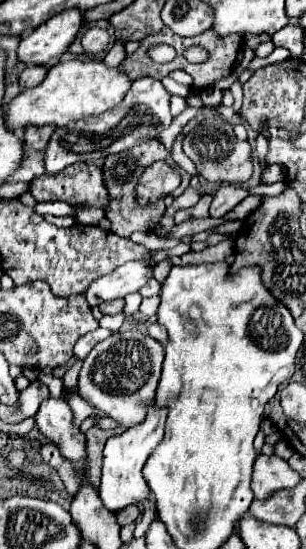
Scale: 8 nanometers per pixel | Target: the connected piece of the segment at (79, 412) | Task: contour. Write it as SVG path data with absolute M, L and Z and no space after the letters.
M71 393L65 397L65 399L73 411L75 426L81 426L82 422L84 421L84 416L87 415L86 417L89 417L90 415L96 413L96 410L76 393Z

